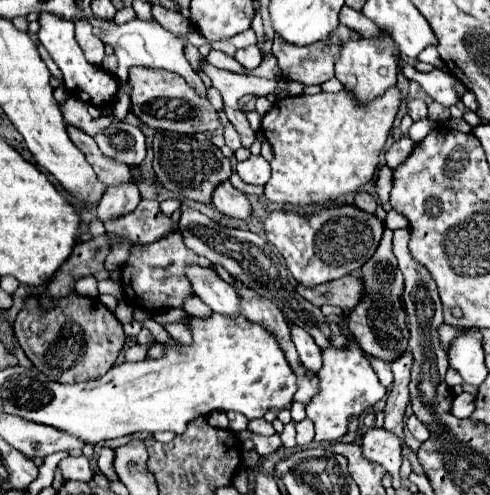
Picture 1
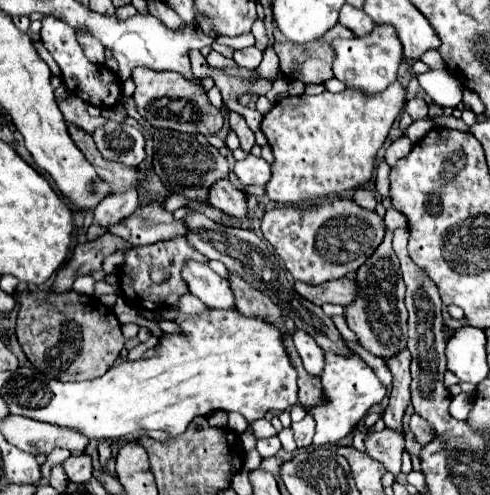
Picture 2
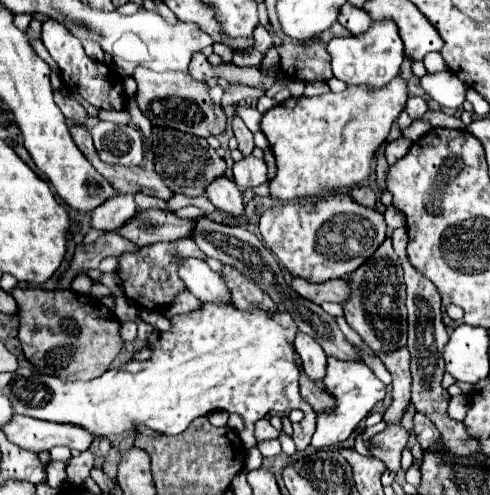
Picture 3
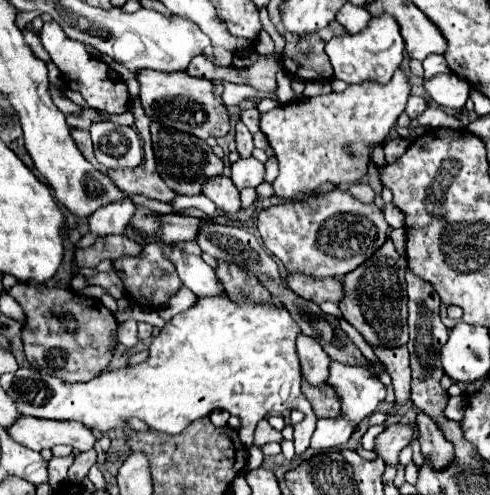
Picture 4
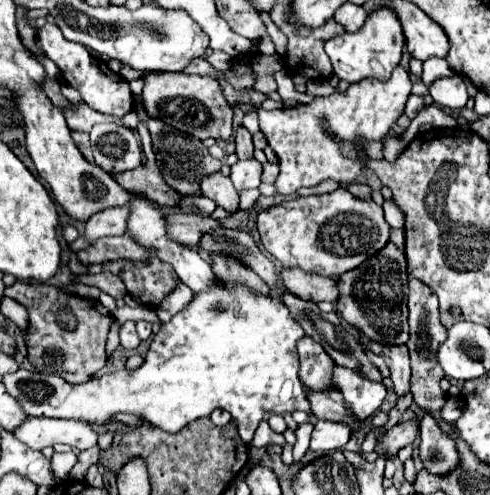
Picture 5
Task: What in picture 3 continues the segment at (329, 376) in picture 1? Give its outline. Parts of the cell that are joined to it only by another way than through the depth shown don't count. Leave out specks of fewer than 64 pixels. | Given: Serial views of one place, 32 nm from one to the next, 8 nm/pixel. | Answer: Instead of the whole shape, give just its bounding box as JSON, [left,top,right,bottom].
[312,358,386,450]

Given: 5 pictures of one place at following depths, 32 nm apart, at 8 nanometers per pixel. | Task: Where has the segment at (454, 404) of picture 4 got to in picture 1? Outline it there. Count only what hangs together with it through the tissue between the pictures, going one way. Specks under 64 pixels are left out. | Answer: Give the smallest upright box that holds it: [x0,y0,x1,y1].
[452,392,474,418]

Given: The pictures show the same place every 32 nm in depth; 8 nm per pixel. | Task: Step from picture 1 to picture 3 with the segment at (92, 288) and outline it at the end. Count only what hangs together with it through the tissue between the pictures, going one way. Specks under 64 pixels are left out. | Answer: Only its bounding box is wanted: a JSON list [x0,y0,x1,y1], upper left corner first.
[72,274,94,294]

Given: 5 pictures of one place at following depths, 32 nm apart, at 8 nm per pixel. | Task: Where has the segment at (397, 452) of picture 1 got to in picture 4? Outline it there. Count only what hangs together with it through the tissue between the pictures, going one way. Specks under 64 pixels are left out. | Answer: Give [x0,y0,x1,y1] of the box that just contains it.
[374,424,414,466]

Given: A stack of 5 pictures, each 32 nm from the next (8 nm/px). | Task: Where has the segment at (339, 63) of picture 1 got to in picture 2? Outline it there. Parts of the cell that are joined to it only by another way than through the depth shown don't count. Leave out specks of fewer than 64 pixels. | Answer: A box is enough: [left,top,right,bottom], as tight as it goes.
[330,24,402,94]

